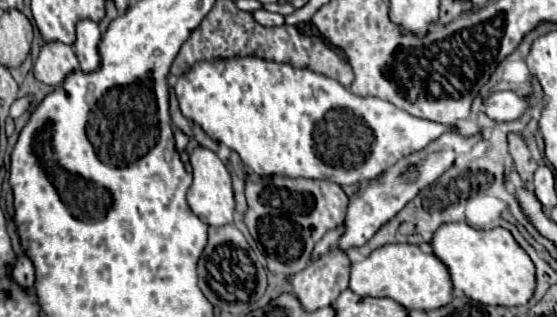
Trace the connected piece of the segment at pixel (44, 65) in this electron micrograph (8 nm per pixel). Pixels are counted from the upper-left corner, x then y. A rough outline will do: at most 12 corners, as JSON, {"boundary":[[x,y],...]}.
{"boundary":[[44,43],[34,77],[60,87],[78,59],[70,45]]}

